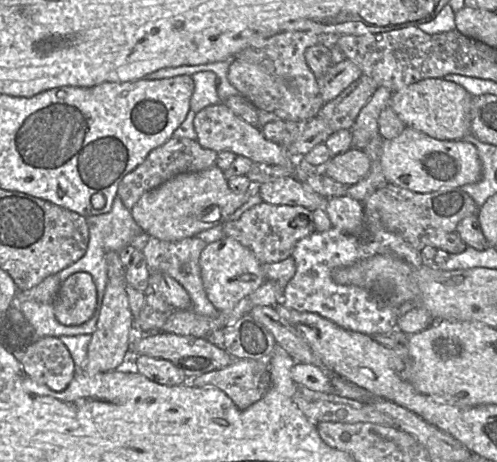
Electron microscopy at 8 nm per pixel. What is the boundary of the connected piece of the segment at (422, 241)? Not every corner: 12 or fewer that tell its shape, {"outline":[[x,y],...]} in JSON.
{"outline":[[390,183],[363,204],[418,251],[459,254],[479,209],[461,188]]}

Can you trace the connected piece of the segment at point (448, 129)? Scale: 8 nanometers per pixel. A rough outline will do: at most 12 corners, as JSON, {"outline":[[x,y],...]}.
{"outline":[[442,78],[392,93],[407,126],[437,140],[471,134],[473,96]]}

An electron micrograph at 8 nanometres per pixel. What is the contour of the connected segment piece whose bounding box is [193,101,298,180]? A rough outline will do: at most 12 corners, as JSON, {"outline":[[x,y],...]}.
{"outline":[[220,101],[193,119],[202,147],[294,174],[295,158]]}

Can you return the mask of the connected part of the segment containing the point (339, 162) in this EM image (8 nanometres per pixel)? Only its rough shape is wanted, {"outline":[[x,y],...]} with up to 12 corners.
{"outline":[[351,148],[334,155],[322,174],[352,186],[370,171],[364,151]]}

